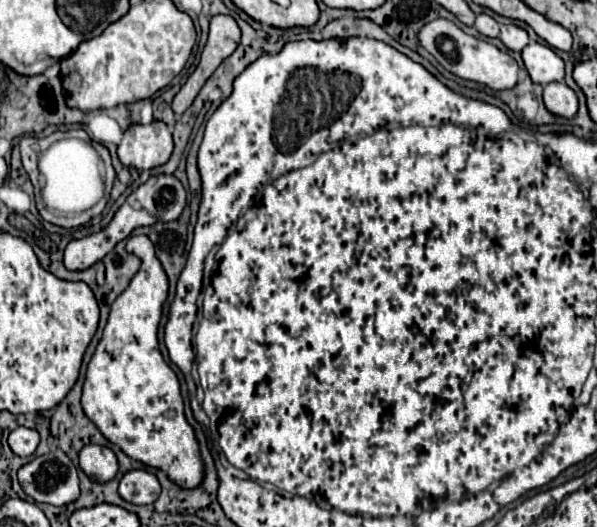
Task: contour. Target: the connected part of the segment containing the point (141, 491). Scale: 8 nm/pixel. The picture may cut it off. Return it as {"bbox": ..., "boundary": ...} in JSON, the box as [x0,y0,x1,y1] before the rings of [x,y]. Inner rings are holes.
{"bbox":[118,469,160,505],"boundary":[[[132,469],[124,473],[118,489],[120,497],[136,503],[136,505],[148,505],[154,503],[160,495],[160,483],[154,473],[144,471],[144,469]]]}

